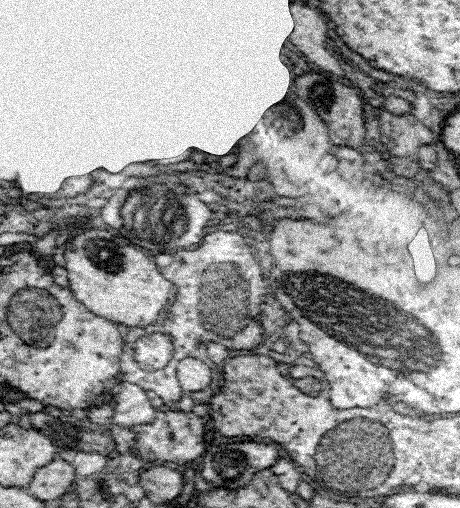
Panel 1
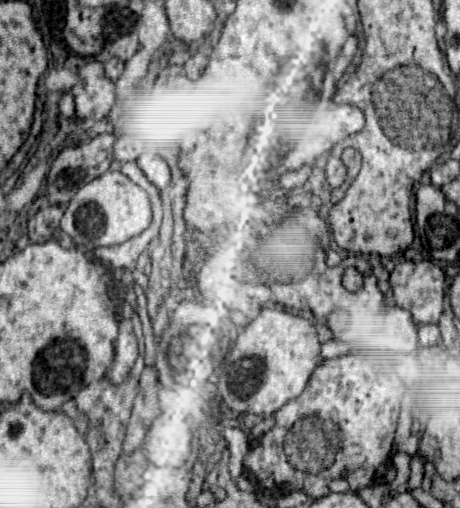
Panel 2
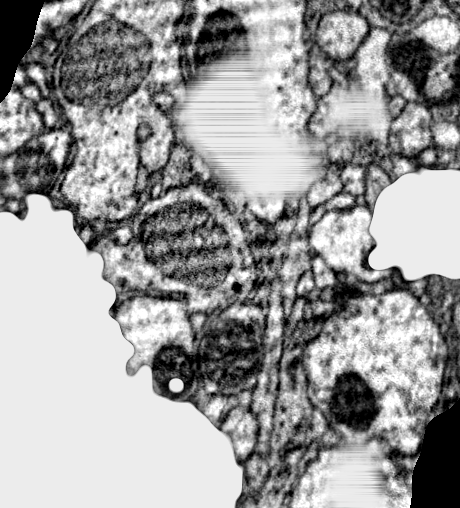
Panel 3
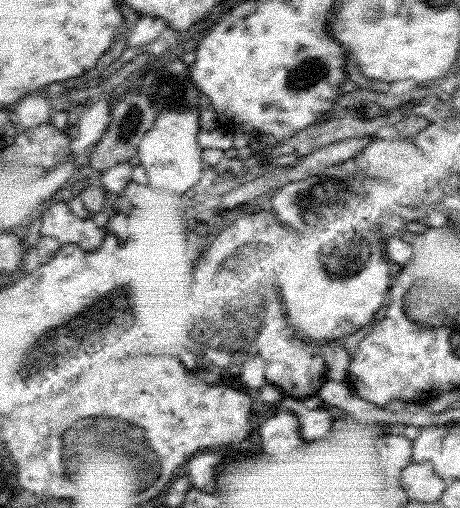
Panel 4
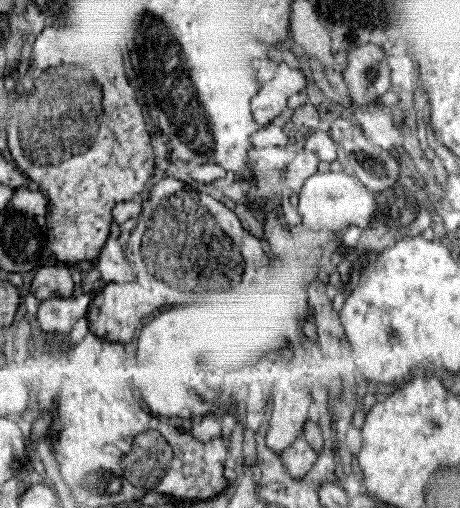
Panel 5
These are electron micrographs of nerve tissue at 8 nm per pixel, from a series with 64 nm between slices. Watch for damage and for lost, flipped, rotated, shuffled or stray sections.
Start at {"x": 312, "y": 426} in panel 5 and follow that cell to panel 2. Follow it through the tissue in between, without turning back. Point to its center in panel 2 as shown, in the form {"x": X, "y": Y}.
{"x": 127, "y": 472}

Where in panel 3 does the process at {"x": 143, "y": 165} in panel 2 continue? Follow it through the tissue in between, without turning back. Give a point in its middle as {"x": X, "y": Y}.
{"x": 320, "y": 191}

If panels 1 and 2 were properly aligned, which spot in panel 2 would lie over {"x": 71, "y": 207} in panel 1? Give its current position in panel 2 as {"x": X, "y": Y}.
{"x": 198, "y": 418}

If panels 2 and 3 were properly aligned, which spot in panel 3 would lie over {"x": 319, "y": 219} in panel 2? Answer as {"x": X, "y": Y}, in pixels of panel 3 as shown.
{"x": 156, "y": 202}

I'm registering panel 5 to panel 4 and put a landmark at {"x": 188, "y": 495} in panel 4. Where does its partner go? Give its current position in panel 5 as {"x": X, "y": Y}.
{"x": 9, "y": 187}

